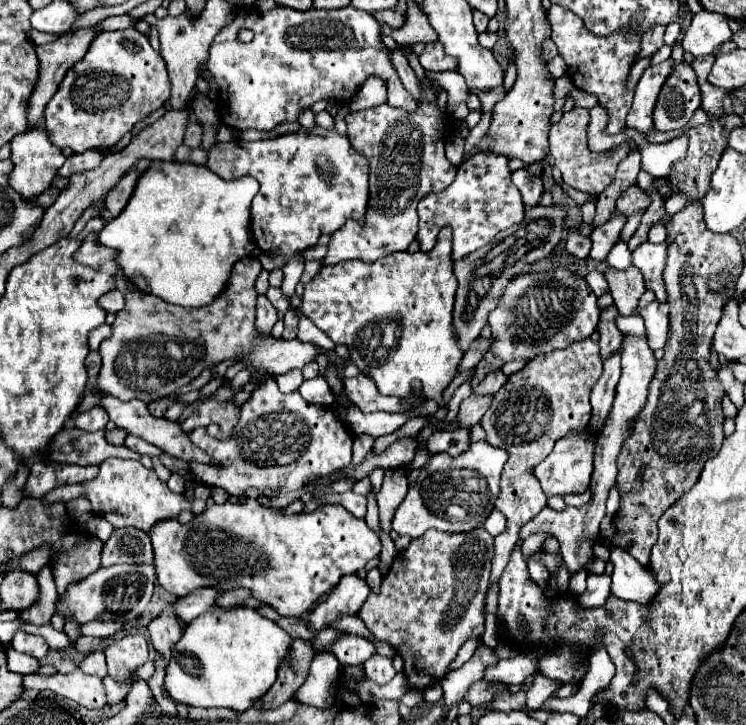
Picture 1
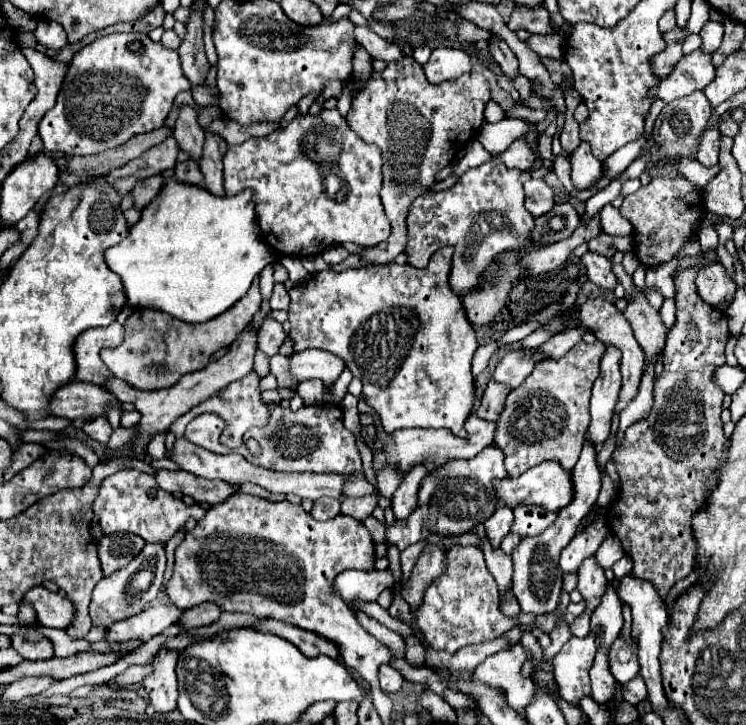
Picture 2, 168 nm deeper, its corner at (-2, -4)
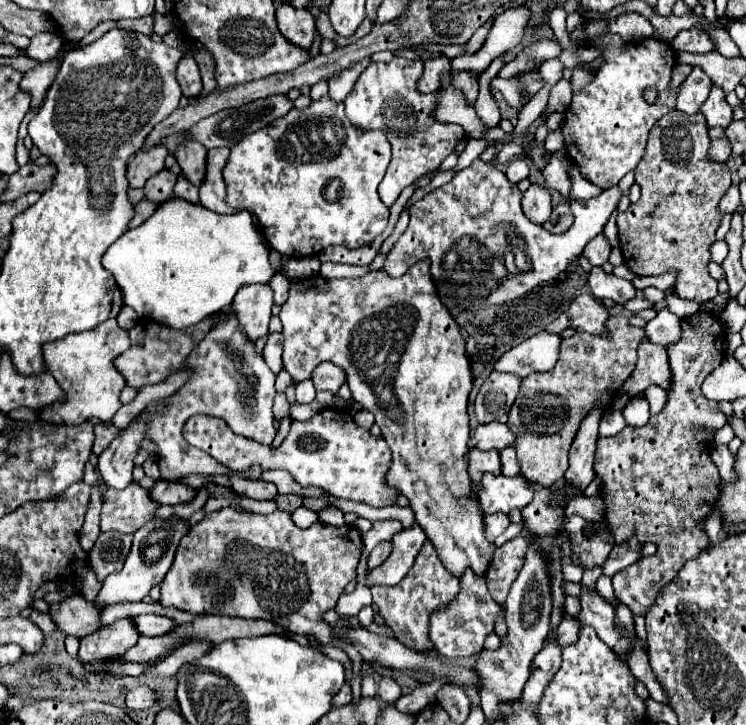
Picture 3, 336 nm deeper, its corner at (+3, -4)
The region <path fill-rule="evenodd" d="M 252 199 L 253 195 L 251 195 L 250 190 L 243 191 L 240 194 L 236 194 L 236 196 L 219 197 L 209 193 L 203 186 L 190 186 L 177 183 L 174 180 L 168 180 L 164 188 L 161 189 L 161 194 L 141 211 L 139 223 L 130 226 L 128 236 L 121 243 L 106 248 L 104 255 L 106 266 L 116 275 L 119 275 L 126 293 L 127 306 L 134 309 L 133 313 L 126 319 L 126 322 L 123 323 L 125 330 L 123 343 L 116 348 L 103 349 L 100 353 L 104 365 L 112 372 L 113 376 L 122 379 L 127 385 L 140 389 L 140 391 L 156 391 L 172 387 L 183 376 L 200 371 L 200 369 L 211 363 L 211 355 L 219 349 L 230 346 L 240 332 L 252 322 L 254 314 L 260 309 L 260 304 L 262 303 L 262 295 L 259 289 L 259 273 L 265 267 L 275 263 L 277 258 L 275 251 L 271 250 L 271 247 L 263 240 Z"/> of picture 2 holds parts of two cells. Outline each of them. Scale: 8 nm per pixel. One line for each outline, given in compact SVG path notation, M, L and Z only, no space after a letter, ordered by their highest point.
M168 180L165 183L161 194L153 199L145 209L141 211L141 218L139 223L130 226L128 236L126 236L121 243L118 243L110 248L106 248L104 259L106 266L110 268L116 275L119 275L124 286L124 291L127 297L127 306L133 309L155 309L168 313L178 320L185 321L185 323L204 323L214 319L217 315L221 315L228 308L233 307L236 302L246 295L247 291L252 286L255 278L259 276L262 270L276 261L275 251L263 240L260 226L258 226L257 216L255 213L253 195L250 190L243 191L236 196L214 196L208 192L203 186L190 186L188 184L180 184L174 180Z
M257 277L246 295L239 299L233 307L204 323L185 323L185 321L178 320L168 313L155 309L134 309L126 322L123 323L125 330L123 343L116 348L103 349L100 353L102 361L113 376L122 379L127 385L140 389L140 391L156 391L172 387L183 376L200 371L211 363L210 357L214 352L230 346L240 332L252 322L254 314L260 309L261 303L262 295L259 289L259 278Z

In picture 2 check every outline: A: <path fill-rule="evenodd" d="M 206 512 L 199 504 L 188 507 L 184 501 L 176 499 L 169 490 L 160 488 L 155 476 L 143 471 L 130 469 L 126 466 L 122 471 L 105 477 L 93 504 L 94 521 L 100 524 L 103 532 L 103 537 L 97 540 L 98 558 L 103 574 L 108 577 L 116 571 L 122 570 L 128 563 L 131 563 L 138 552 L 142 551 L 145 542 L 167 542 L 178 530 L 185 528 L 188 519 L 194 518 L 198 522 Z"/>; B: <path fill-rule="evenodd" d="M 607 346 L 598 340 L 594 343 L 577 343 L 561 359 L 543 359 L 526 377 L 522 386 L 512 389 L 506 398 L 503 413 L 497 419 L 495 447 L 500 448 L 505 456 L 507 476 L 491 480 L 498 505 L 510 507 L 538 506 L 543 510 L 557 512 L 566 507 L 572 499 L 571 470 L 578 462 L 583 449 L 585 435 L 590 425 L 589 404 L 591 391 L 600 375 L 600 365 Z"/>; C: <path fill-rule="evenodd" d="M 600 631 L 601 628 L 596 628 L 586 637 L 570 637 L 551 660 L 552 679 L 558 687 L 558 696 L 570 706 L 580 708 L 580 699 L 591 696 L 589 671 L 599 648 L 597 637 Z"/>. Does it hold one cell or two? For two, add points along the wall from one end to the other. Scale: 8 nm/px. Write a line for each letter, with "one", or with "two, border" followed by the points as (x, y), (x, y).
A: two, border (103, 534), (124, 531), (137, 534), (144, 542)
B: two, border (570, 470), (563, 468), (556, 461), (550, 460), (535, 464), (517, 476), (507, 476)
C: one

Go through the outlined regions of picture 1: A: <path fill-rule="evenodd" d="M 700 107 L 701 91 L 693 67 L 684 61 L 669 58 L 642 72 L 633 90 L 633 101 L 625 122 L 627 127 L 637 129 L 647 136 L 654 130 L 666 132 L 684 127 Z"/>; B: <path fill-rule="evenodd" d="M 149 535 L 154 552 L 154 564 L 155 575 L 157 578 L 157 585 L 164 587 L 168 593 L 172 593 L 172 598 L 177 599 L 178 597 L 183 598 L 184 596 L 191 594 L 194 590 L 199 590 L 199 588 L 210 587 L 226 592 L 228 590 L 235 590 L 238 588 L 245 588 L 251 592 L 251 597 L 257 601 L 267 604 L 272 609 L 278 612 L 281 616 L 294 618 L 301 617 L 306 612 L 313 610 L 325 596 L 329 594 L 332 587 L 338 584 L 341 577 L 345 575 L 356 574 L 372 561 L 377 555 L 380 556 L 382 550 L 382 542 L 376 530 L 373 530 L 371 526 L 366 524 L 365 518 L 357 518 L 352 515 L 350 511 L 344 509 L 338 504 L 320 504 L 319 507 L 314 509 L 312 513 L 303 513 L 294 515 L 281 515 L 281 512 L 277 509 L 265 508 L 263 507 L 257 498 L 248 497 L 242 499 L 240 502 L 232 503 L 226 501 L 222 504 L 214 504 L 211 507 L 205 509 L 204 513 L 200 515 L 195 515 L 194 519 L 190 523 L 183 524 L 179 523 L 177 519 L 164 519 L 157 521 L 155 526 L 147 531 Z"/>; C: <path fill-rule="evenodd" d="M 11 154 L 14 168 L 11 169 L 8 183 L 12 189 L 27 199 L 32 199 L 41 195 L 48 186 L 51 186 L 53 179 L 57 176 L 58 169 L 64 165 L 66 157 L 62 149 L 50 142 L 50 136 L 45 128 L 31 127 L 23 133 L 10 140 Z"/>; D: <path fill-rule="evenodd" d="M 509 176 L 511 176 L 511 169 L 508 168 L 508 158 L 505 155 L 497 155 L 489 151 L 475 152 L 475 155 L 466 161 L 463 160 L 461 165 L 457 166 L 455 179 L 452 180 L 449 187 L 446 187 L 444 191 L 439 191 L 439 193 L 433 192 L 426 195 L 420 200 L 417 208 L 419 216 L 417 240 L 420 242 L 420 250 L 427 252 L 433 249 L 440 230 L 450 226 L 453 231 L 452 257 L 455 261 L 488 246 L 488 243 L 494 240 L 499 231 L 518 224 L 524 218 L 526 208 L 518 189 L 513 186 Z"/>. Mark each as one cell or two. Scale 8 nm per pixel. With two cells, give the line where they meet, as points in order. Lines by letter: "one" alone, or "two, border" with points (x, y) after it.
A: two, border (675, 61), (671, 65), (654, 103), (652, 122), (655, 129)
B: one
C: one
D: one

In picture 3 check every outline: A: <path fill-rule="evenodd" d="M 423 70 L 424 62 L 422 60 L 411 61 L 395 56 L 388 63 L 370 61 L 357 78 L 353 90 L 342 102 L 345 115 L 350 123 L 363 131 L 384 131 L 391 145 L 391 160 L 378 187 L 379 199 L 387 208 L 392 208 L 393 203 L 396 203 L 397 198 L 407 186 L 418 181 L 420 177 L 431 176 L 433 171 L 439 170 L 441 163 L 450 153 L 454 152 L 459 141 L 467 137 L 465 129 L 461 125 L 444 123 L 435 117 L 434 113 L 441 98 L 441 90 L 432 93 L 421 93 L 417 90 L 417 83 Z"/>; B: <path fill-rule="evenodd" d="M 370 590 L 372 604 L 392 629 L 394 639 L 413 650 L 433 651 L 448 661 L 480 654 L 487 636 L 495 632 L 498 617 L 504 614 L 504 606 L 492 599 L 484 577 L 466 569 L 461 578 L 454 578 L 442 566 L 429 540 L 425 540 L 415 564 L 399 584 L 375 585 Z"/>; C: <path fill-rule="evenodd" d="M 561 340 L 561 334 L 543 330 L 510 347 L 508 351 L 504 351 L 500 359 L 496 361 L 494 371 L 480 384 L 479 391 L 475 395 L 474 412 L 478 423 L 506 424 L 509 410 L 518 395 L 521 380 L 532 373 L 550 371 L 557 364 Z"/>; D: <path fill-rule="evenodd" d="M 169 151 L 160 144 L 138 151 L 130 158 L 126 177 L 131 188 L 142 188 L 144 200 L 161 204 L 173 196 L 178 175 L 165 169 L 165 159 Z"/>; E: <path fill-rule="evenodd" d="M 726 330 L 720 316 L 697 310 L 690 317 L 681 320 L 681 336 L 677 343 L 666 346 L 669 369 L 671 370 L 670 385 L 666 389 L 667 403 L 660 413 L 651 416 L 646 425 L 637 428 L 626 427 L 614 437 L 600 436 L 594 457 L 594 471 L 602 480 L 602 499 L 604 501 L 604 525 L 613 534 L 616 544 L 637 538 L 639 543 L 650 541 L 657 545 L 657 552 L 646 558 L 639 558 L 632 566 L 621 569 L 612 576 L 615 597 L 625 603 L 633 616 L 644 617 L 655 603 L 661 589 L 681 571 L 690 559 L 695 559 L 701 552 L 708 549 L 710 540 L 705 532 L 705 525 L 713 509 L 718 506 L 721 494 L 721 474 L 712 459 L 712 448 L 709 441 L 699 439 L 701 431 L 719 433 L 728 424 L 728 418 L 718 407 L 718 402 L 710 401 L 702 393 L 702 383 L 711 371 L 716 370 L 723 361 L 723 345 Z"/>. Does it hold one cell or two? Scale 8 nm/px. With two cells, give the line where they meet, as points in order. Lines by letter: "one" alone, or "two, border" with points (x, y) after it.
A: one
B: two, border (460, 578), (456, 595), (428, 617), (427, 636), (432, 650)
C: two, border (494, 370), (511, 372), (520, 380)
D: two, border (164, 168), (151, 176), (142, 187)
E: one

